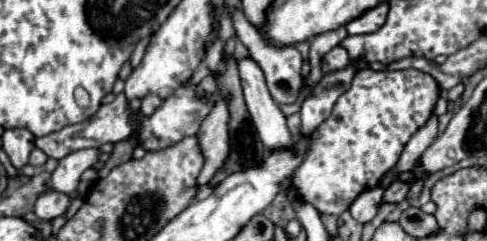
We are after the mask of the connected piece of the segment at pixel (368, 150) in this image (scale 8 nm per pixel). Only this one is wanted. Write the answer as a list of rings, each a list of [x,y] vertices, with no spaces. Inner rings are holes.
[[[416,69],[358,71],[352,87],[336,101],[332,115],[312,135],[308,153],[292,175],[298,195],[320,213],[344,213],[362,191],[378,187],[380,179],[398,163],[404,145],[430,119],[438,95],[438,81]]]

